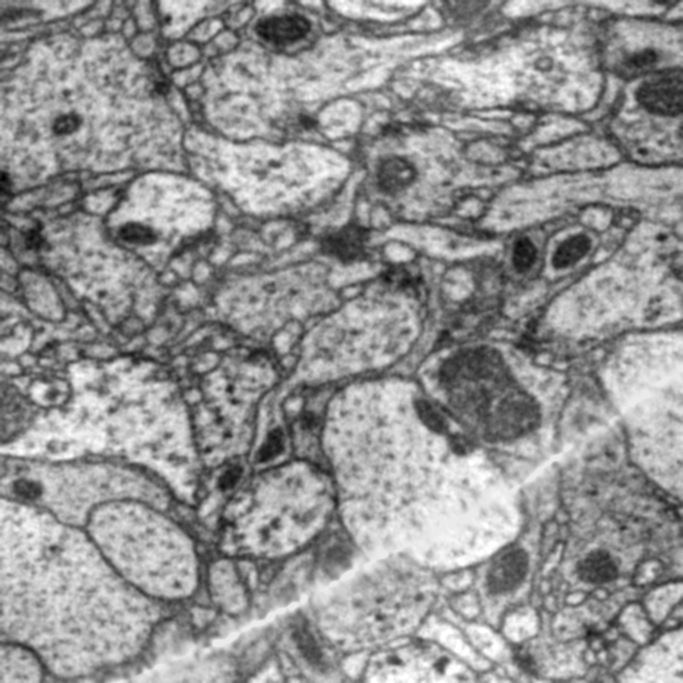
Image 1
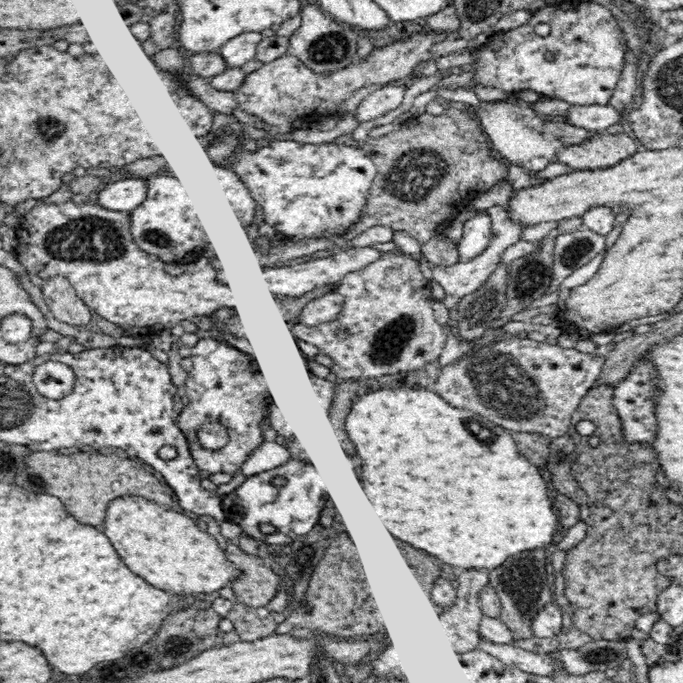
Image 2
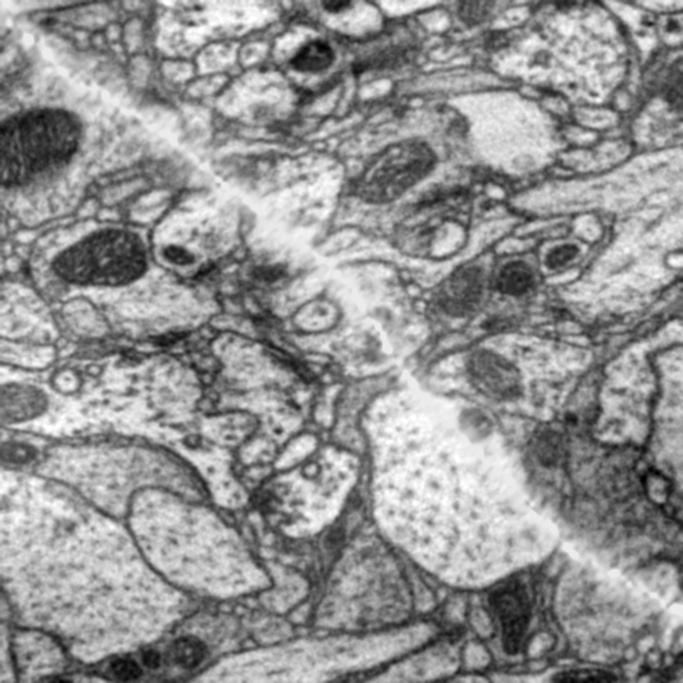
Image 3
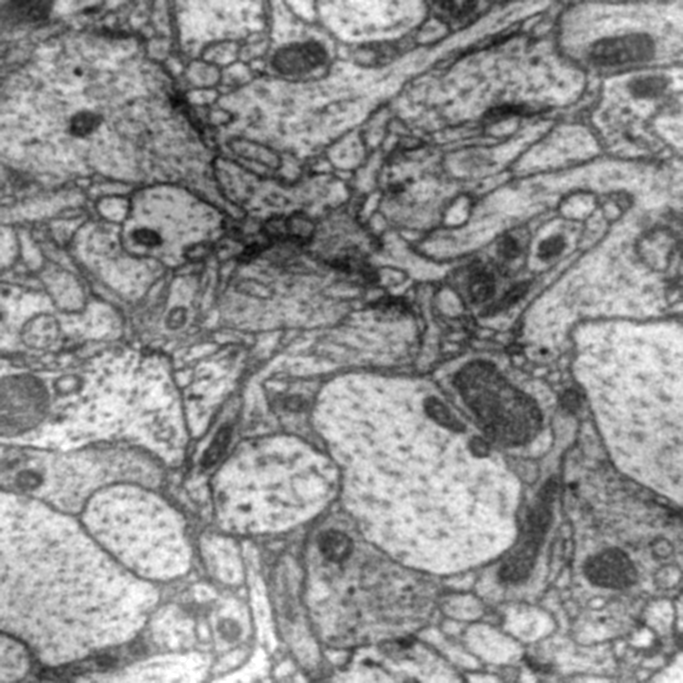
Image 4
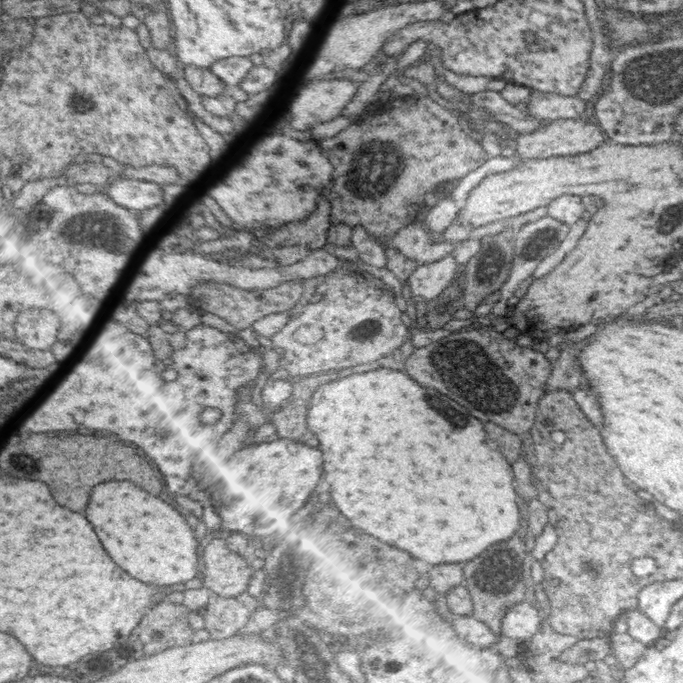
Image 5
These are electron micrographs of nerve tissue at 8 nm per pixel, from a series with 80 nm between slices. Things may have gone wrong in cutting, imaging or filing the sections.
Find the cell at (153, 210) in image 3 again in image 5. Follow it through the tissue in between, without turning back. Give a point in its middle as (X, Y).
(135, 196)

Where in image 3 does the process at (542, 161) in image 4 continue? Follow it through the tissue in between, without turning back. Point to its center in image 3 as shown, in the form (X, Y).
(607, 154)

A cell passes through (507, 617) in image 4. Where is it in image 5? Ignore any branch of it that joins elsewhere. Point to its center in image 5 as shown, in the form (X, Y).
(523, 620)

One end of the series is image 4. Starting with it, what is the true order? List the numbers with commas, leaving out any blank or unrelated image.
4, 1, 5, 2, 3

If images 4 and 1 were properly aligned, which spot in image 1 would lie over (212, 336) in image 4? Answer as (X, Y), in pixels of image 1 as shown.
(214, 344)

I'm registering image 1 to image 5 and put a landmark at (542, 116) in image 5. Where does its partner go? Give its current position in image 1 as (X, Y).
(563, 137)

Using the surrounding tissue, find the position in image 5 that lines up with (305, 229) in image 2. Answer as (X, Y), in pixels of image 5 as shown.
(268, 230)

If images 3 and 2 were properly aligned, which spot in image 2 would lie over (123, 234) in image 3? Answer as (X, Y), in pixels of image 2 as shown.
(110, 216)

